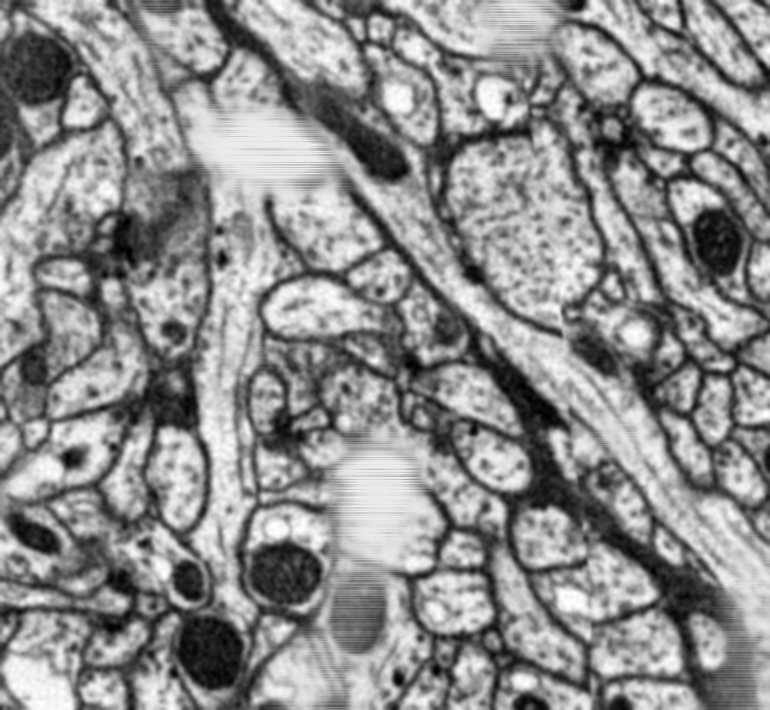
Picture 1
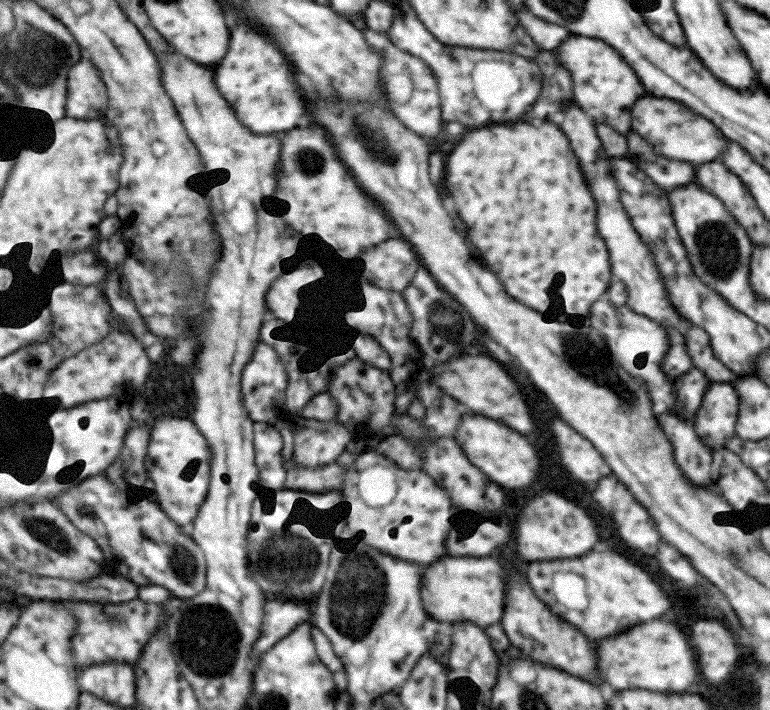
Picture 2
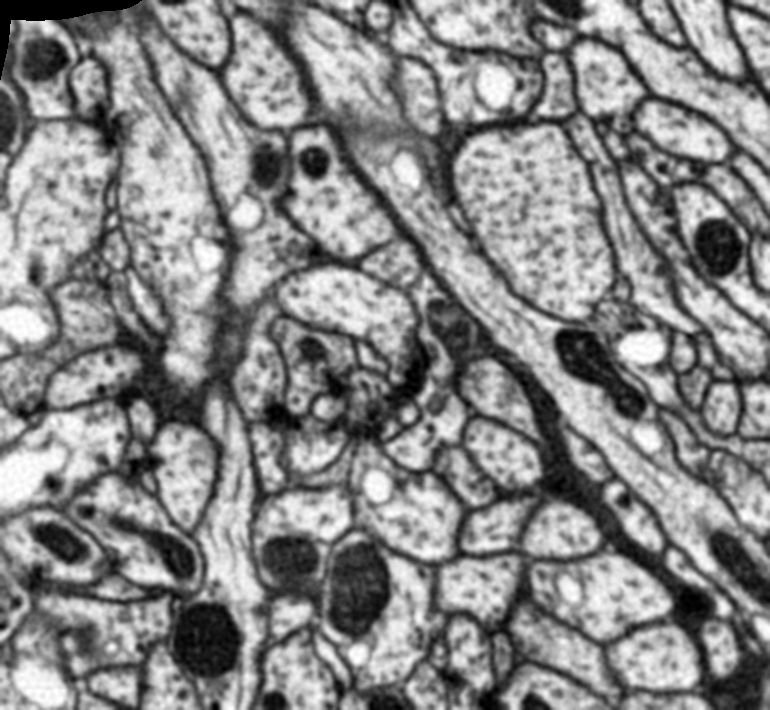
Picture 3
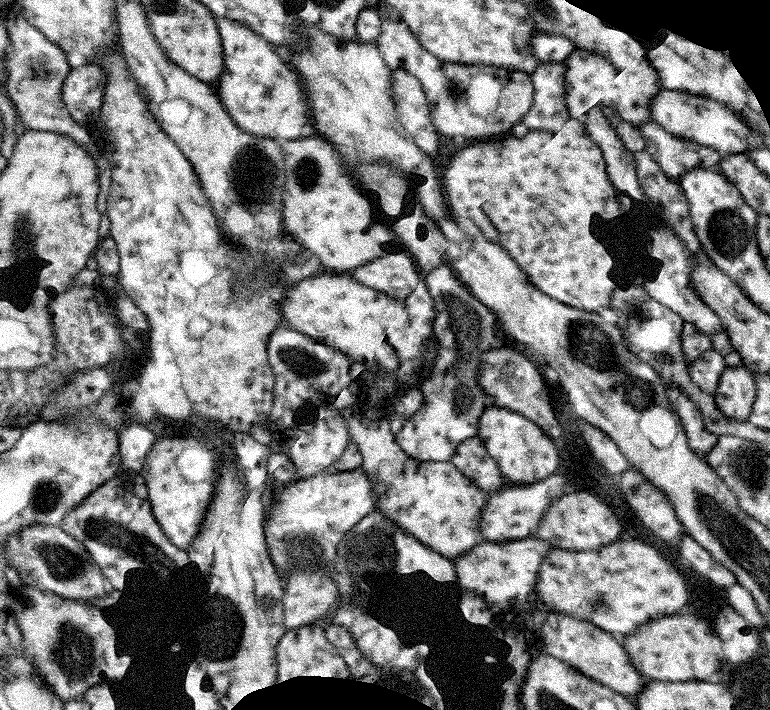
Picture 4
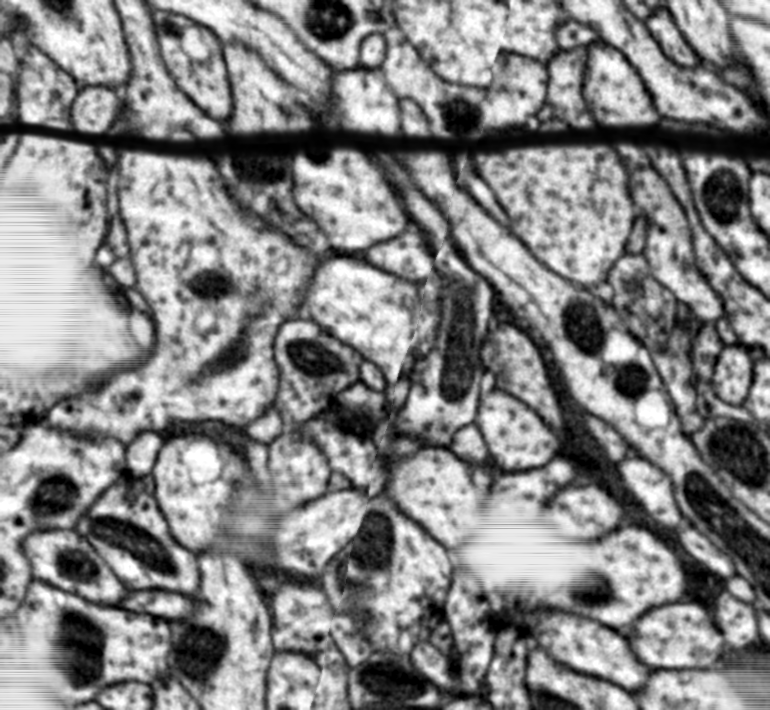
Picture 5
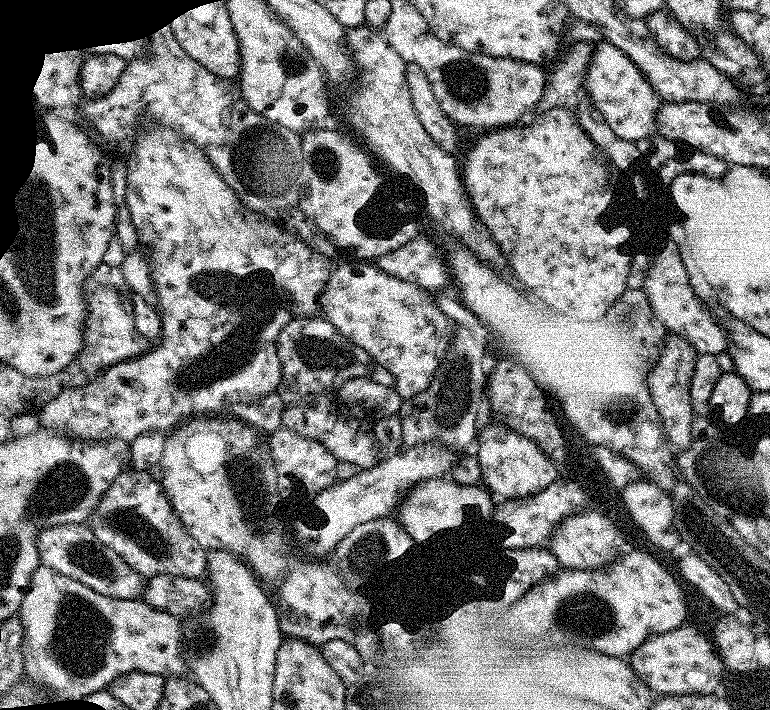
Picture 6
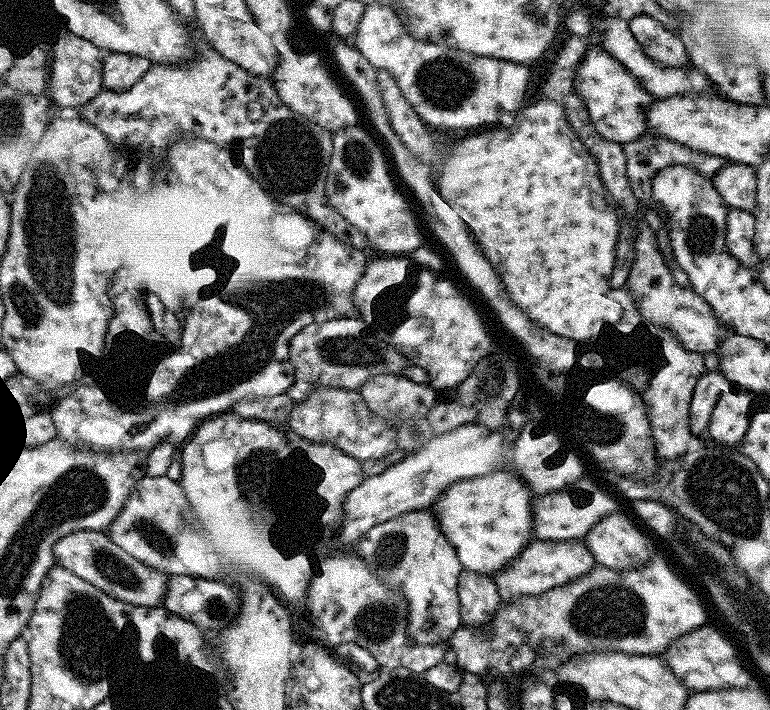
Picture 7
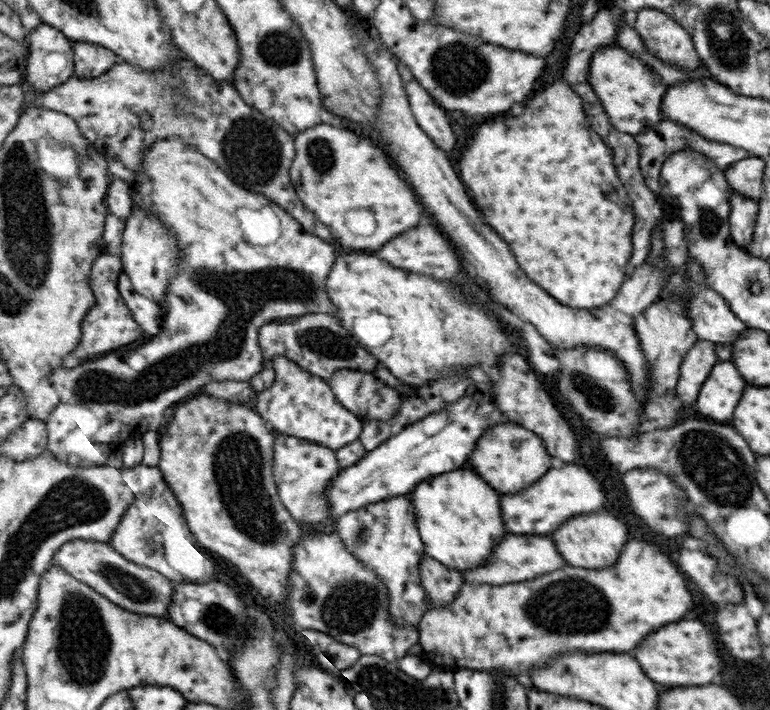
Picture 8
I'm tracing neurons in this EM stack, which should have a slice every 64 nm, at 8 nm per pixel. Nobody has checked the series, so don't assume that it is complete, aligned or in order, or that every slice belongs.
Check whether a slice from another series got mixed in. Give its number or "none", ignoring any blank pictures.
none

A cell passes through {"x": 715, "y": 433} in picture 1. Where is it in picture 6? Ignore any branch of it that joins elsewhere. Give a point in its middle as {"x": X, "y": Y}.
{"x": 731, "y": 397}

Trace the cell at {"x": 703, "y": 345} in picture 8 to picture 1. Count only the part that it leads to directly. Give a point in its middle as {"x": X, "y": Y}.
{"x": 681, "y": 390}

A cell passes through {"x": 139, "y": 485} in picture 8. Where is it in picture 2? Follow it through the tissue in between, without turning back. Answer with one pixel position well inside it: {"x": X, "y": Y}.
{"x": 138, "y": 535}

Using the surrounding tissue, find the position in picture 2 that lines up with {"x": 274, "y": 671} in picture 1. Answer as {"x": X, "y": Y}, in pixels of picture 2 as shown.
{"x": 273, "y": 660}

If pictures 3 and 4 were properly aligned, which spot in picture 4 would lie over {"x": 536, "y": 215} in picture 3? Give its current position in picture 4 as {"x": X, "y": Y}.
{"x": 546, "y": 203}

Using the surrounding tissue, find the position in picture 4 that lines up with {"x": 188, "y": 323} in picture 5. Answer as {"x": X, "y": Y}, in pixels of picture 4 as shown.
{"x": 182, "y": 332}

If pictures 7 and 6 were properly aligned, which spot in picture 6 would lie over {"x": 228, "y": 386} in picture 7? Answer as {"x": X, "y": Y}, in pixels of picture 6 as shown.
{"x": 212, "y": 383}

